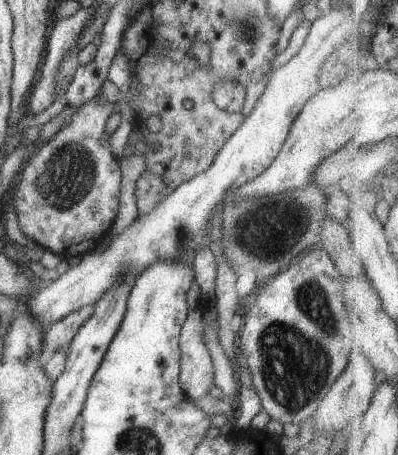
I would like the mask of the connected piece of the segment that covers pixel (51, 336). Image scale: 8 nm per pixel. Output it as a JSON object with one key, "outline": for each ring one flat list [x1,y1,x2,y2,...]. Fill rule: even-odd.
{"outline":[[88,305,73,310,58,322,51,324,44,334,42,350,66,349,77,330,92,313,93,306]]}

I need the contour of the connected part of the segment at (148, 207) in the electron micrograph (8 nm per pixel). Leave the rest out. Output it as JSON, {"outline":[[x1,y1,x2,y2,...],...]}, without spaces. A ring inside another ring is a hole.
{"outline":[[142,170,134,187,138,216,151,212,165,194,171,193,172,190,170,187,166,189,161,179,151,175,147,170]]}

